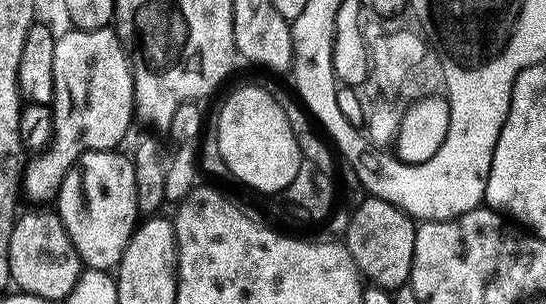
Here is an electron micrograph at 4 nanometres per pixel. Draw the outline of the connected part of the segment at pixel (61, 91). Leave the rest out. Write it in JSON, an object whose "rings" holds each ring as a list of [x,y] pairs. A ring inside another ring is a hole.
{"rings":[[[108,26],[101,30],[80,32],[72,30],[58,37],[53,50],[53,82],[55,98],[53,101],[53,141],[44,154],[34,157],[35,160],[26,165],[23,174],[23,192],[31,195],[35,202],[51,202],[57,193],[67,171],[79,161],[80,156],[87,152],[106,152],[120,147],[119,143],[127,136],[131,128],[131,115],[136,115],[135,83],[131,77],[131,61],[119,41],[114,27]]]}

